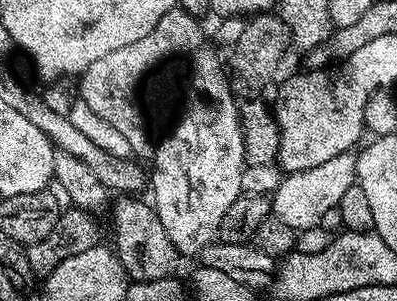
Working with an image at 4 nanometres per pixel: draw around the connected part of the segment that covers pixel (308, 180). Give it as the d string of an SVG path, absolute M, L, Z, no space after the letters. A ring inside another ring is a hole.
M354 153L340 154L334 159L319 164L316 168L282 177L271 196L271 210L274 217L287 224L295 232L320 225L329 212L336 209L347 188L356 183L357 161Z

